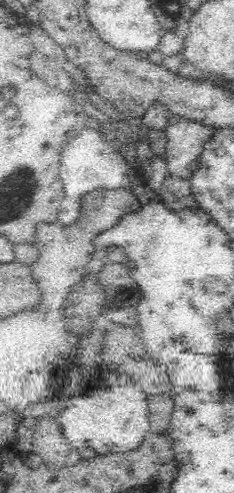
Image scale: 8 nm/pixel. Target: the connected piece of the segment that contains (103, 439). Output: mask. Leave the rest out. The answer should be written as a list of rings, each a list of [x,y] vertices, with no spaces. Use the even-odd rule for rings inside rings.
[[[130,381],[130,387],[126,387],[128,391],[122,393],[122,389],[96,389],[96,393],[92,393],[92,397],[70,397],[64,399],[62,407],[57,410],[55,416],[62,426],[64,436],[68,438],[68,442],[73,445],[74,450],[80,447],[92,447],[98,455],[108,455],[125,452],[138,447],[144,437],[148,435],[148,417],[146,417],[146,393],[140,391],[136,387],[134,381]]]

